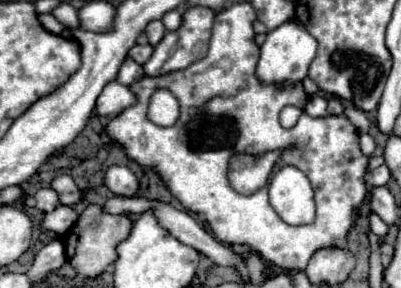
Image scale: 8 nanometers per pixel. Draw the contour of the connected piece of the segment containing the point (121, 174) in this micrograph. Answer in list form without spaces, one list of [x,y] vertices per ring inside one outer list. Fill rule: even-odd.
[[[109,166],[105,172],[105,186],[119,196],[133,196],[139,188],[135,174],[127,166]]]

